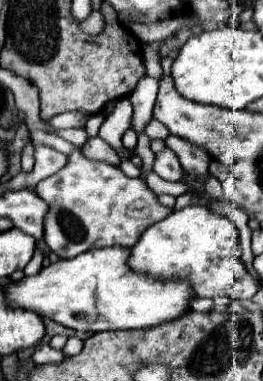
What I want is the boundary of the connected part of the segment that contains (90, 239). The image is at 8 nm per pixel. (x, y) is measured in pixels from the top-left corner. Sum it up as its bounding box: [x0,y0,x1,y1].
[35,149,173,259]

